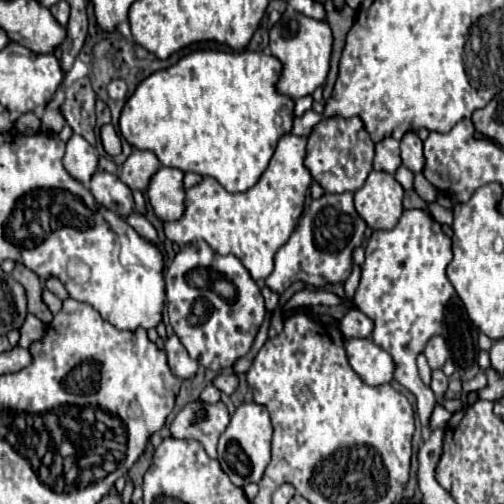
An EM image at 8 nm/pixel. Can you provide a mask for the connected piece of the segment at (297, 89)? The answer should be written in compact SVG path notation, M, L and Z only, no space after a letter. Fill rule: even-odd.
M287 6L279 22L271 28L269 48L271 48L271 54L283 62L283 74L277 84L277 90L281 90L291 98L301 98L301 96L313 94L327 78L331 50L333 50L333 32L329 22L313 20L293 10L291 6Z

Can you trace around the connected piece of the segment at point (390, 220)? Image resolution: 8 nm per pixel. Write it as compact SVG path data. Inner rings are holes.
M373 170L369 174L365 186L355 192L355 208L371 230L393 230L393 226L397 224L397 220L403 212L401 200L403 200L401 184L387 172L375 172Z

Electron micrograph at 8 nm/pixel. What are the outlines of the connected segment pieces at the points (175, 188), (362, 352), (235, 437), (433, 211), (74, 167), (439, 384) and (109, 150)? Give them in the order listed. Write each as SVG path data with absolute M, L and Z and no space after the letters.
M161 166L147 188L147 198L149 204L153 208L153 212L161 218L161 220L173 220L181 216L183 206L183 196L185 196L185 188L183 188L183 172L177 168L167 168Z
M349 338L345 350L351 368L365 384L379 386L393 380L393 358L369 338Z
M251 402L251 404L241 404L235 410L227 430L219 438L219 464L235 486L245 488L247 484L259 482L263 478L265 468L271 462L271 436L273 428L265 406Z
M436 202L427 204L431 216L435 218L440 224L447 224L449 226L453 223L453 213L451 210L441 207Z
M73 134L67 142L67 152L63 158L65 170L79 180L85 188L89 188L89 180L97 170L97 150L79 134Z
M433 370L431 386L433 386L435 398L437 398L437 400L443 400L443 398L445 398L445 392L447 392L447 388L449 388L449 380L447 380L447 376L445 376L441 370Z
M111 123L100 129L100 139L104 150L110 156L117 156L122 152L121 135L117 134Z

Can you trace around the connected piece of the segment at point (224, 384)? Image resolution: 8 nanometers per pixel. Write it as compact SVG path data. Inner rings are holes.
M219 374L214 380L213 384L227 395L232 395L238 388L239 382L234 374Z

